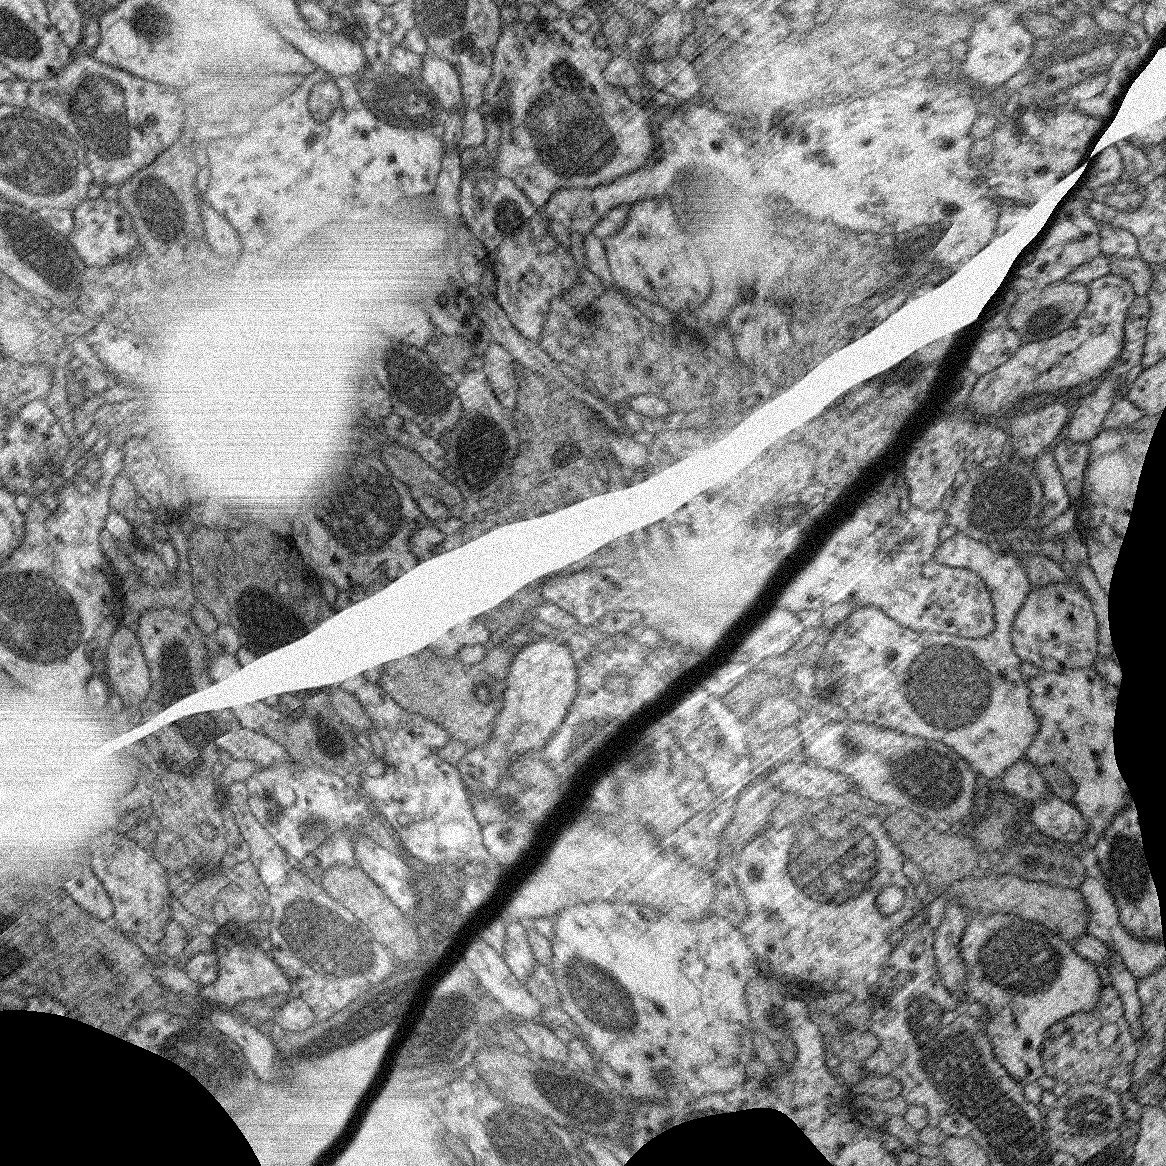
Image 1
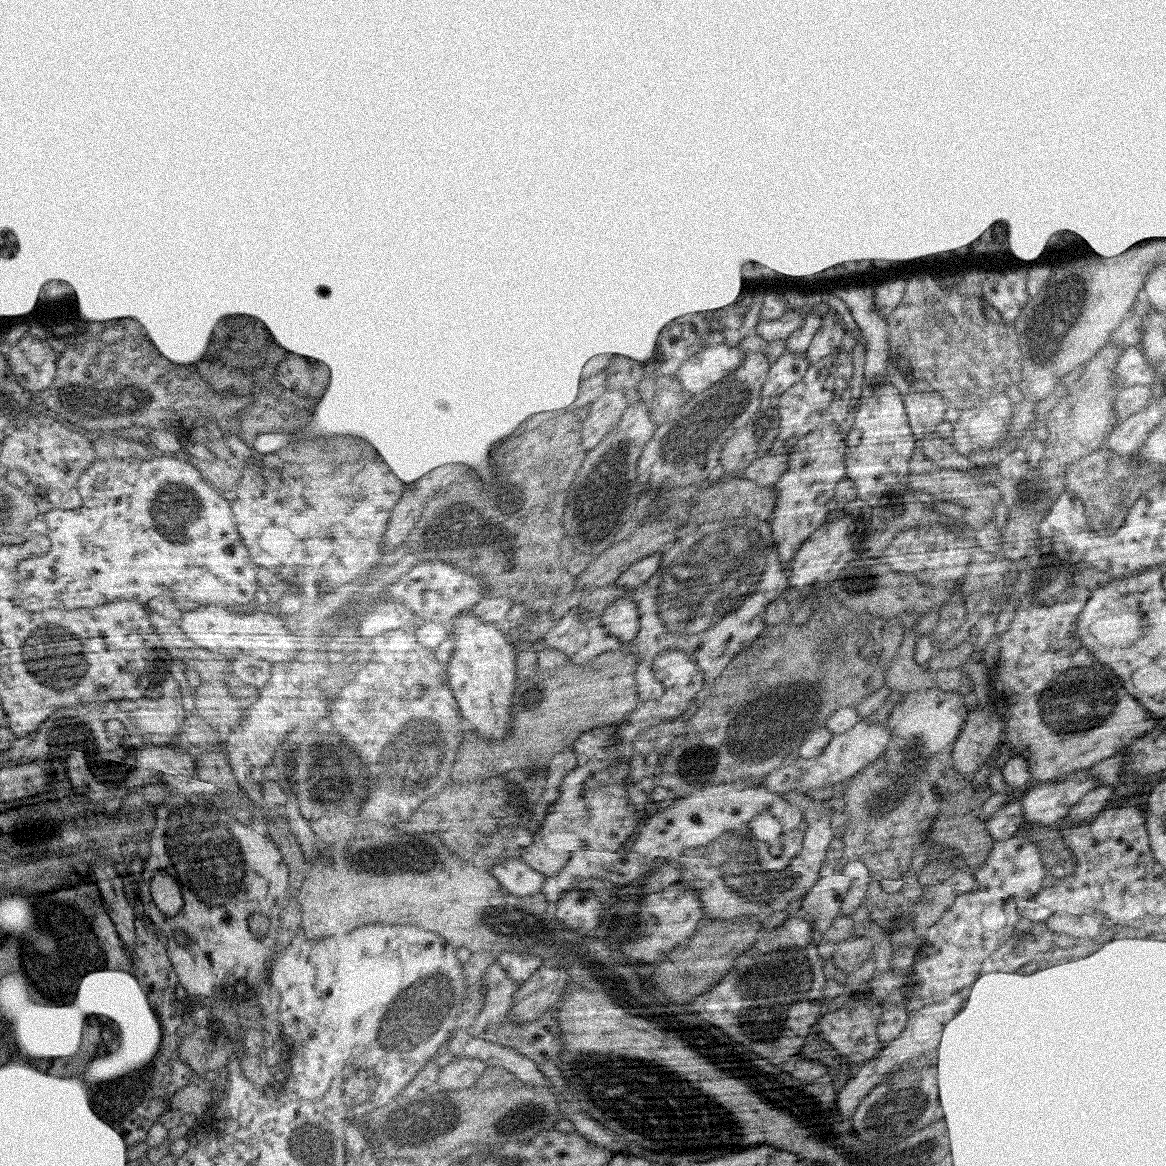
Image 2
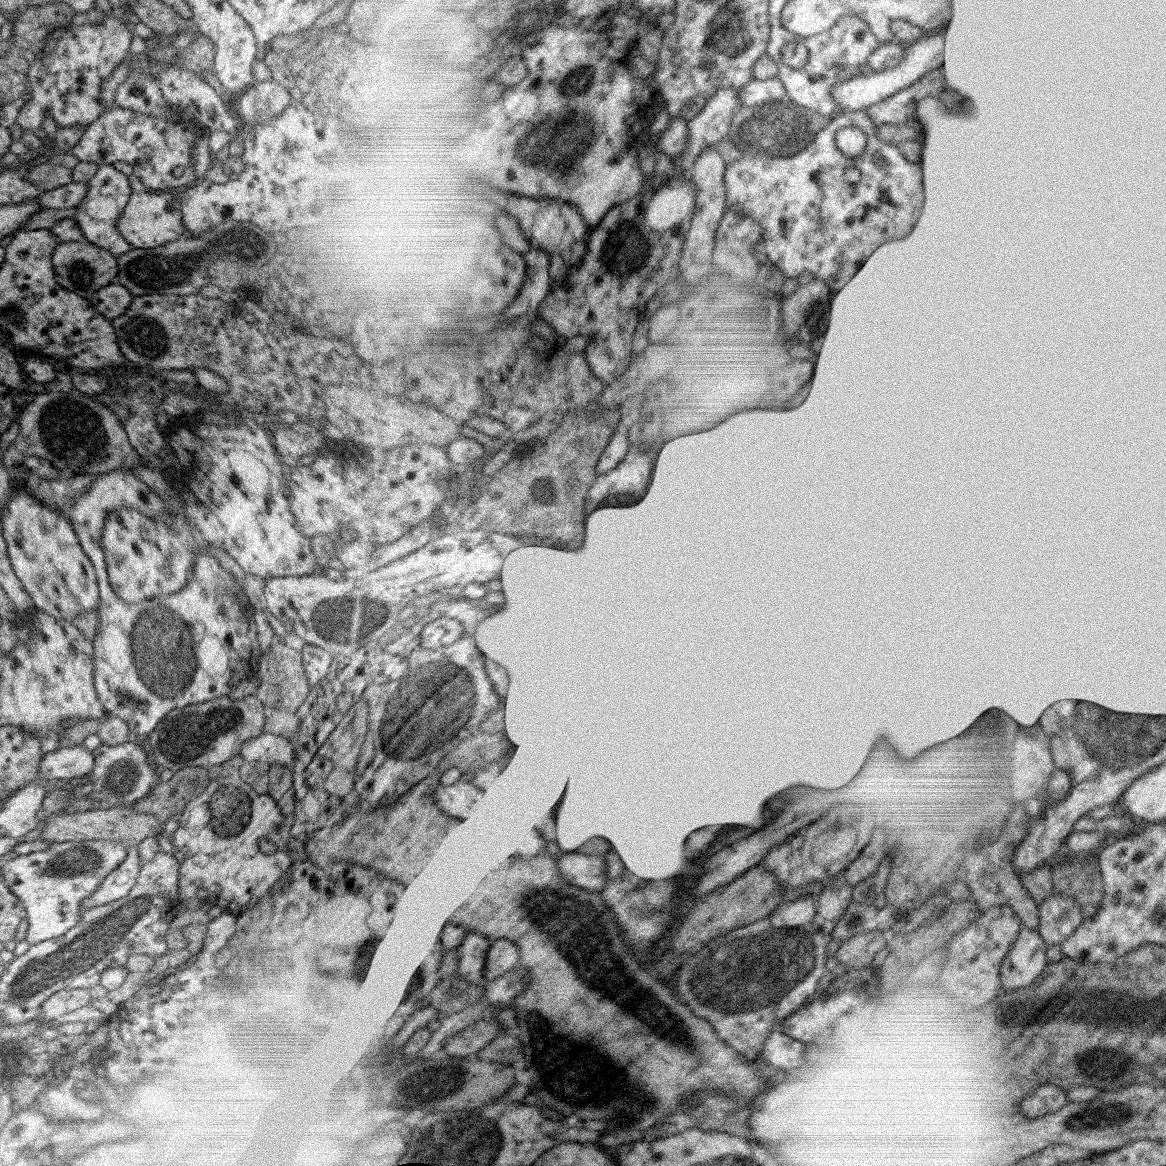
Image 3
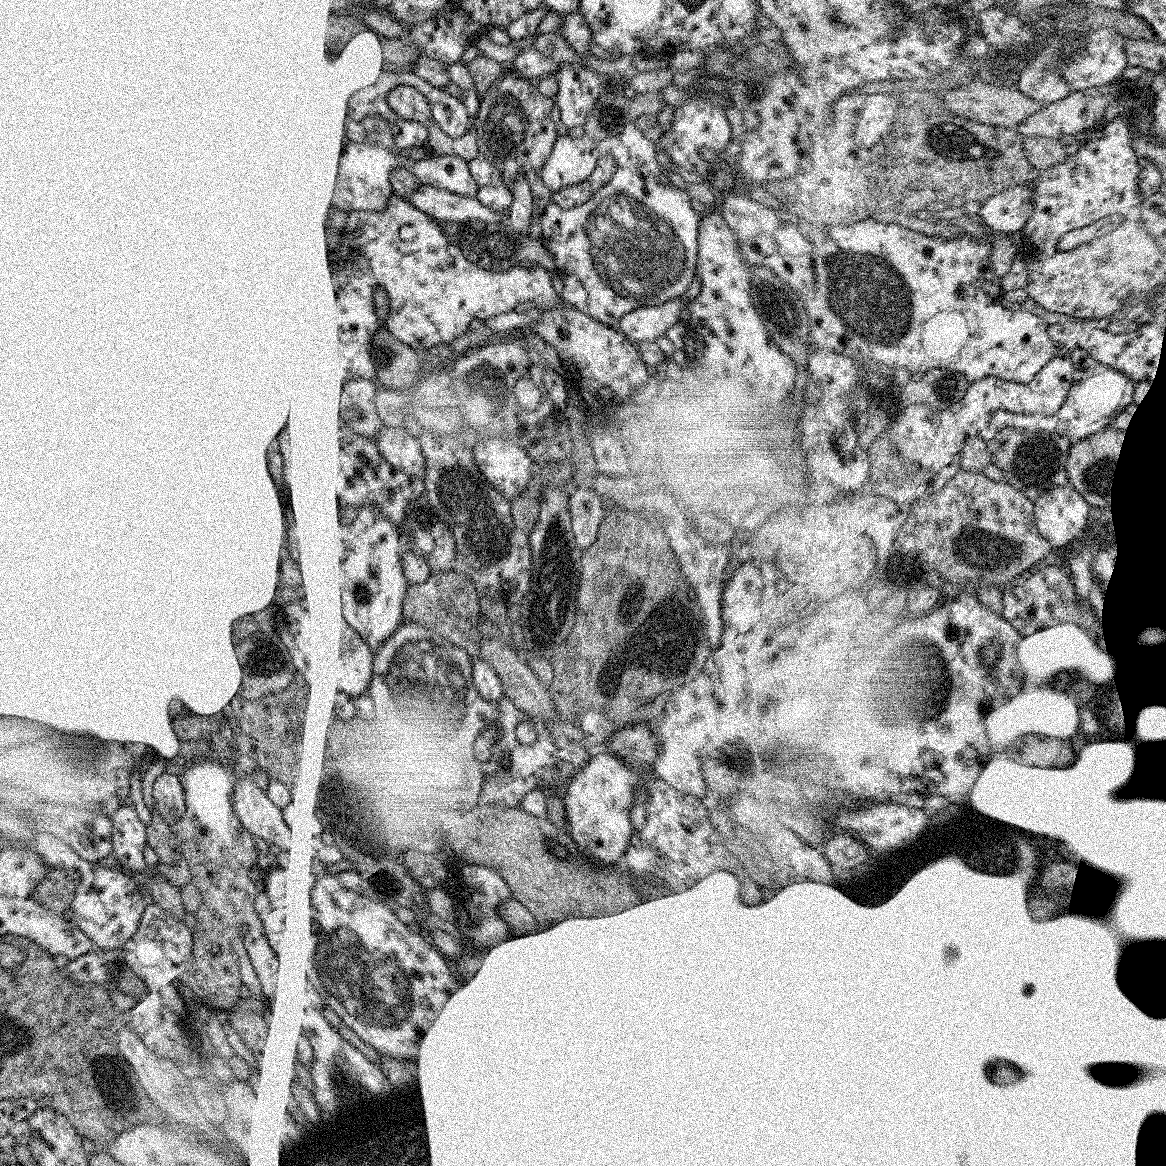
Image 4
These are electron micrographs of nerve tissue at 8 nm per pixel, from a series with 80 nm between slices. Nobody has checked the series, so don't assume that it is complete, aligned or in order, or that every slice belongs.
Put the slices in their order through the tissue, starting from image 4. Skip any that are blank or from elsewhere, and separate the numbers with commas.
4, 2, 1, 3

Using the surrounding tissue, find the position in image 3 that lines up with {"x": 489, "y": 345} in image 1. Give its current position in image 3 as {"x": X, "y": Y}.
{"x": 635, "y": 405}

